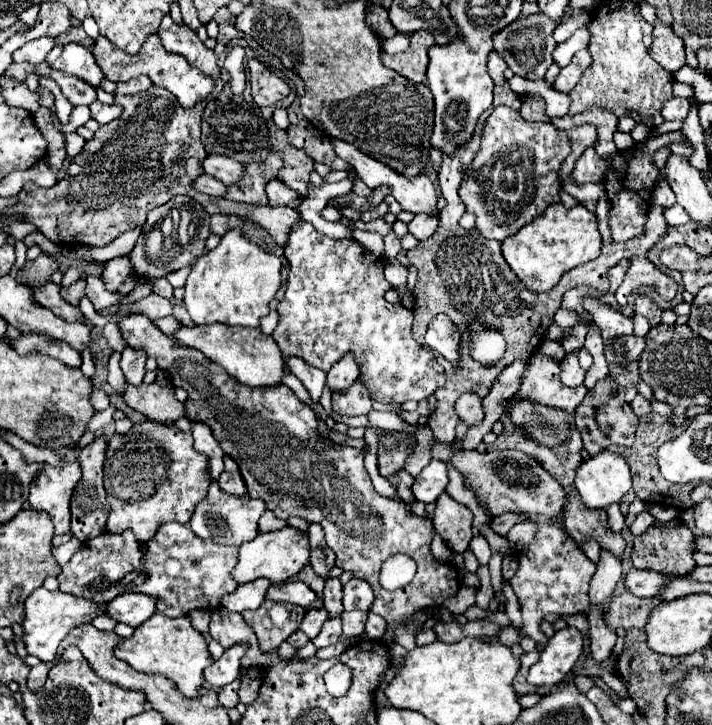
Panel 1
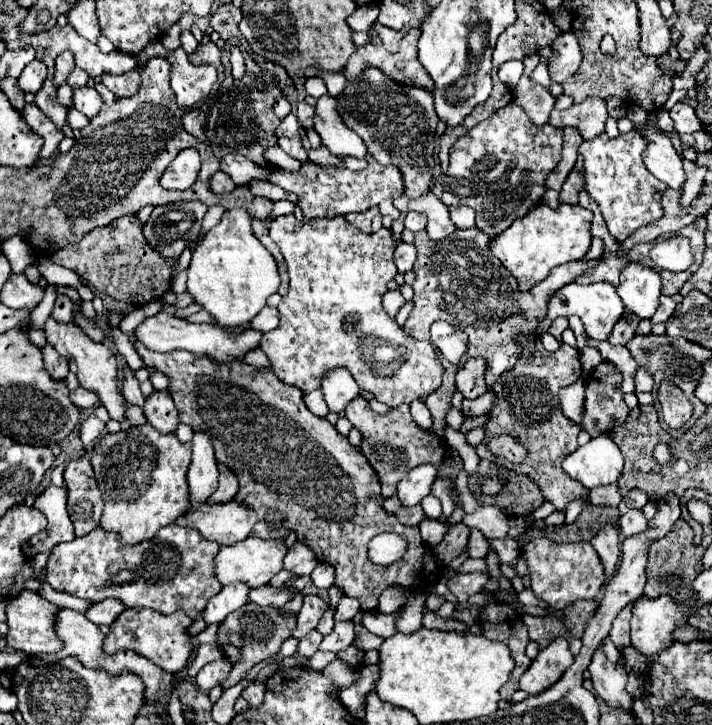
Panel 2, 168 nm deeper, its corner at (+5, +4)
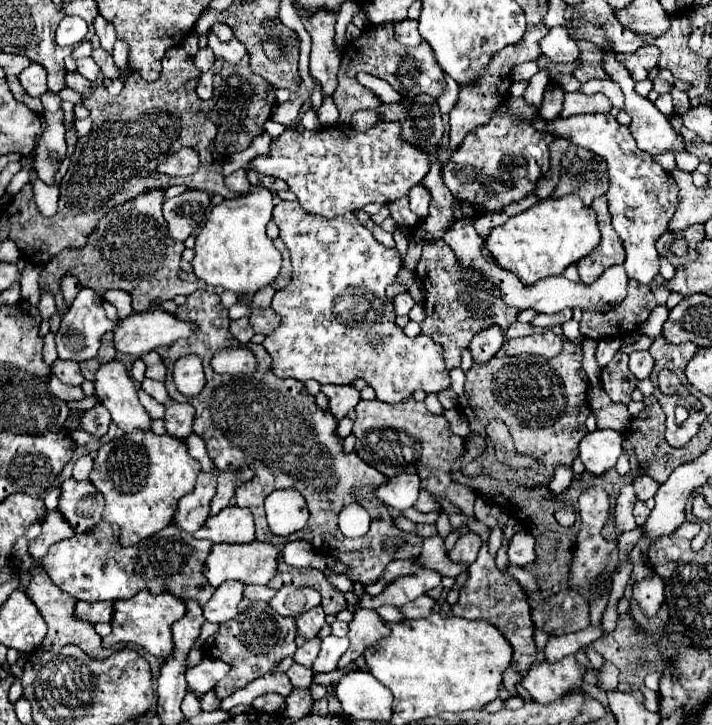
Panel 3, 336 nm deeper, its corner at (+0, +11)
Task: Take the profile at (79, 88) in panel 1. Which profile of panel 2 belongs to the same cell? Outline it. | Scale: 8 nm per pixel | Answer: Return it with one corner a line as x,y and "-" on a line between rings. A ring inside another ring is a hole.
73,68
71,74
69,74
69,78
67,78
67,84
69,84
73,90
77,90
77,88
83,88
83,86
87,84
87,80
89,80
89,76
87,76
85,70

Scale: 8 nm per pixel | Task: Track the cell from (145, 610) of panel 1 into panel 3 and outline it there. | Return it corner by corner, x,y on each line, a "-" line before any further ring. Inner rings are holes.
78,601
76,603
76,609
74,609
74,617
82,619
82,621
88,621
92,625
96,623
108,623
110,617
112,617
112,605
110,601
100,601
100,603
84,603
84,601

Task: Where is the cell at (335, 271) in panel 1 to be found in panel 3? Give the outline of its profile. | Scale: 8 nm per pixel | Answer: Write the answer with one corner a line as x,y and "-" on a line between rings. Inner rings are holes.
280,201
272,219
292,257
292,281
286,289
276,291
272,299
272,309
282,317
282,323
262,343
272,357
272,373
278,379
316,379
322,385
346,385
364,379
376,391
376,397
386,403
400,403
412,397
416,389
438,393
450,387
452,381
444,365
442,347
426,335
410,339
394,323
396,315
392,301
386,297
386,287
394,283
400,271
398,249
386,249
378,243
372,231
358,223
354,213
324,219
306,213
298,201

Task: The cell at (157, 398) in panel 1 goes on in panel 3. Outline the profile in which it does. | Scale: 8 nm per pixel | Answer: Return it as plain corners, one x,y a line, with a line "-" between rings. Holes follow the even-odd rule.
170,399
166,405
166,431
168,435
186,441
194,431
192,431
192,423
194,423
194,407
188,403
176,403
174,399

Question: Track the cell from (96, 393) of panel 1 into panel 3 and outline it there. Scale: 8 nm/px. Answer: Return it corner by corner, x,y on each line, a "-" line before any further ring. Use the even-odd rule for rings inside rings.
50,375
50,389
52,393
62,399
62,401
70,401
70,399
82,399
84,393
80,387
70,387
70,385
64,385
62,381
56,379
56,375

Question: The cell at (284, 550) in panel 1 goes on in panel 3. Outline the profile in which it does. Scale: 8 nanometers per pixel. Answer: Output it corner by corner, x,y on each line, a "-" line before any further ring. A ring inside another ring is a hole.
254,541
250,545
212,545
210,555
206,557
204,565
204,577
206,583
212,587
218,587
220,583
234,579
244,585
268,585
268,581
276,575
276,567
280,561
280,551
272,543
260,543

